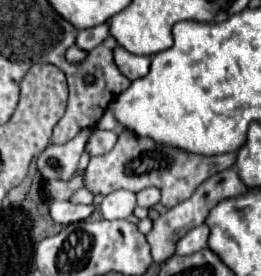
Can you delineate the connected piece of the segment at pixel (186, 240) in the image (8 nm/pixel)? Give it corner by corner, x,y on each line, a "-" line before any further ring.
201,224
193,230
189,230
177,244
175,248
175,254
181,254
181,256
187,256
191,252
199,252
207,246
207,238
209,238
209,228
207,224

